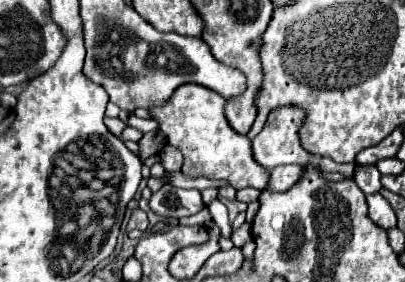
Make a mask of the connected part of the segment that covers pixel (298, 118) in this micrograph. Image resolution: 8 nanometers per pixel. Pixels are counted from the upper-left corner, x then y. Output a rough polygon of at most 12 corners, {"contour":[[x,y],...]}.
{"contour":[[273,108],[253,138],[263,168],[312,164],[351,176],[355,163],[339,164],[301,148],[305,110]]}

